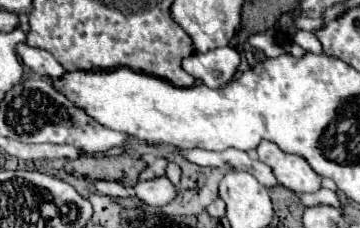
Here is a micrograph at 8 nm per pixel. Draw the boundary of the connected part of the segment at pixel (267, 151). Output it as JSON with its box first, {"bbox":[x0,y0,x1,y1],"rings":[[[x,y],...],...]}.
{"bbox":[257,140,321,194],"rings":[[[263,140],[257,146],[257,154],[259,160],[273,170],[277,182],[283,188],[297,194],[317,192],[321,188],[321,176],[299,154],[285,154],[277,144],[269,140]]]}

